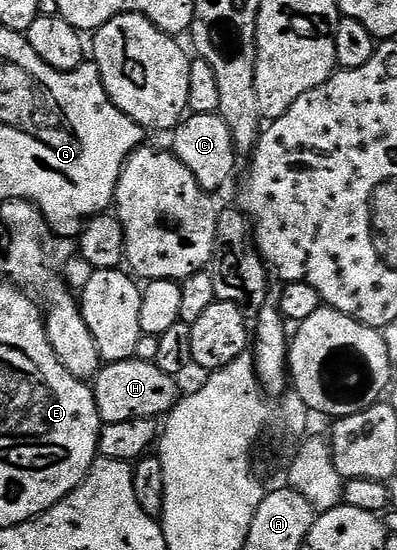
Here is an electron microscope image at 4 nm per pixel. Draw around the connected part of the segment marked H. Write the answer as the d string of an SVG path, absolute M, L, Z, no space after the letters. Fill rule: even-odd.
M137 356L123 362L107 362L92 380L98 416L103 423L133 418L161 419L177 404L180 391L175 375L160 372L153 362L142 362Z

